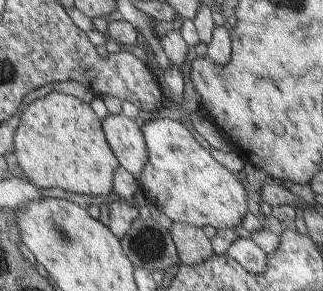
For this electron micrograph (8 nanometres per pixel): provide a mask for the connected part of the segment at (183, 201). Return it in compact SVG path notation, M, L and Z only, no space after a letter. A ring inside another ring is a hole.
M155 119L148 120L146 123L140 127L143 130L144 138L147 141L147 149L148 149L148 162L146 167L143 169L143 172L138 175L137 182L139 183L139 188L141 190L144 199L152 204L154 207L160 209L162 213L171 222L177 222L182 224L187 224L190 226L195 226L198 228L202 228L205 225L212 226L214 229L226 229L228 228L229 231L234 229L236 226L240 226L242 222L242 217L244 217L244 213L246 213L246 193L244 193L244 189L242 189L242 185L222 167L222 165L218 165L212 157L210 157L210 153L206 151L206 149L202 149L196 141L194 141L194 137L180 125L180 123L176 123L176 121L170 121L170 119Z

